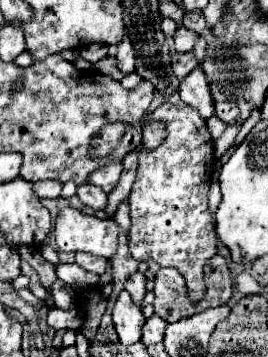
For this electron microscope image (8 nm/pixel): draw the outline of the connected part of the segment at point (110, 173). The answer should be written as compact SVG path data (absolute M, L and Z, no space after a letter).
M111 163L111 167L103 167L103 169L95 171L95 175L91 175L89 183L97 185L97 187L101 187L105 193L109 193L109 191L117 185L121 171L123 171L123 165L121 165L121 163Z

